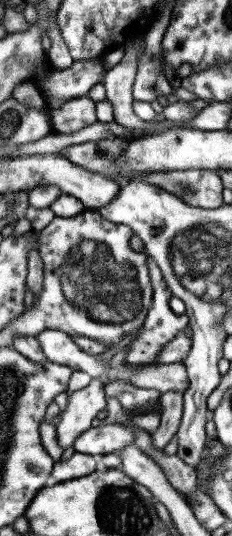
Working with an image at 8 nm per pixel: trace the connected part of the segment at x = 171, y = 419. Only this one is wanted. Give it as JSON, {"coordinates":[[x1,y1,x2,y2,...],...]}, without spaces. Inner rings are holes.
{"coordinates":[[168,391,161,393,159,398,160,425,150,434,152,447,163,449,166,443,175,435,181,420,183,402,182,391]]}

